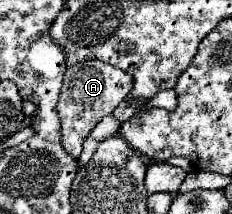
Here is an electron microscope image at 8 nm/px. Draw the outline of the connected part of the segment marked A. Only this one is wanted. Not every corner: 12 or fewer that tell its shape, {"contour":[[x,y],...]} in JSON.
{"contour":[[92,60],[64,74],[64,150],[78,160],[92,128],[130,94],[134,78]]}

